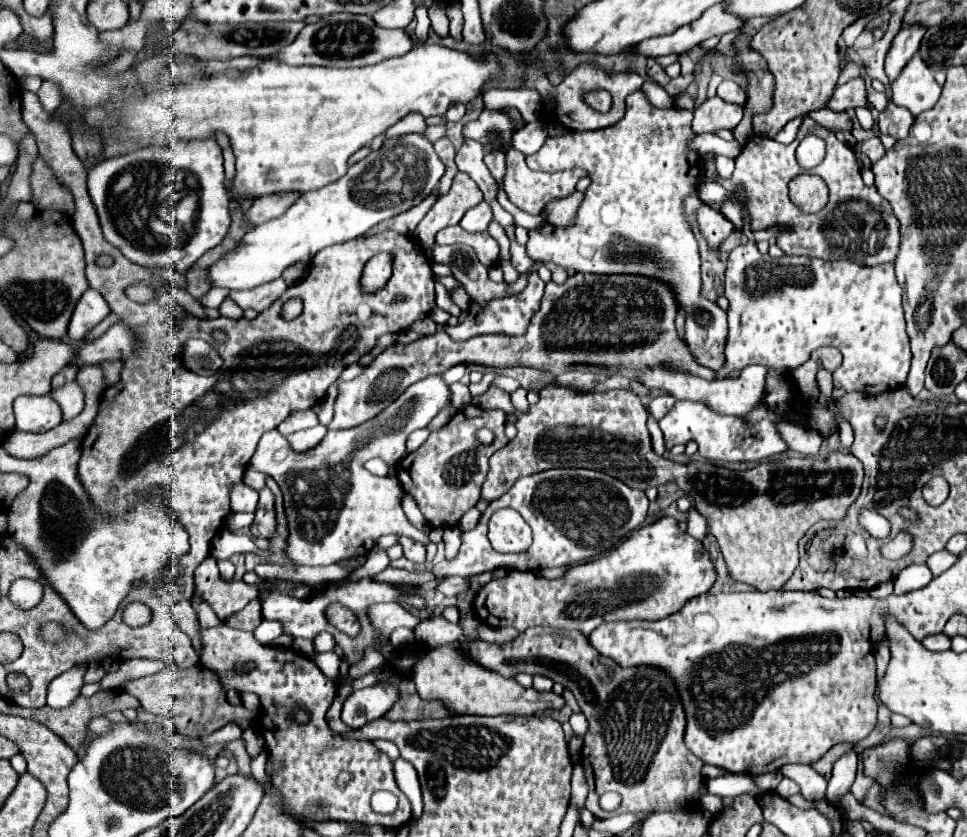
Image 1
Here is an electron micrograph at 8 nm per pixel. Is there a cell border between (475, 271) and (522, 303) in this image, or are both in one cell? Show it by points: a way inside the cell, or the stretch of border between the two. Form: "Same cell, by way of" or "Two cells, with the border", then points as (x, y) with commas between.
Two cells, with the border (471, 302), (477, 303), (480, 307), (486, 308), (487, 304), (489, 304), (491, 300), (501, 299), (502, 297), (515, 295)

